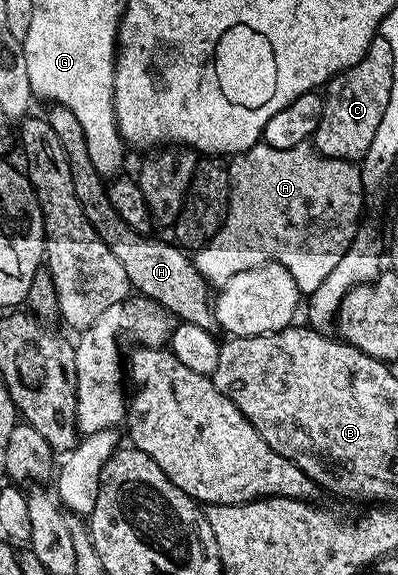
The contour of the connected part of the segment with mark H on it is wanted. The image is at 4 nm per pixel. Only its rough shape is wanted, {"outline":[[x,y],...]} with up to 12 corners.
{"outline":[[69,109],[47,119],[75,199],[130,286],[178,322],[210,331],[215,297],[192,256],[135,232],[109,201]]}

